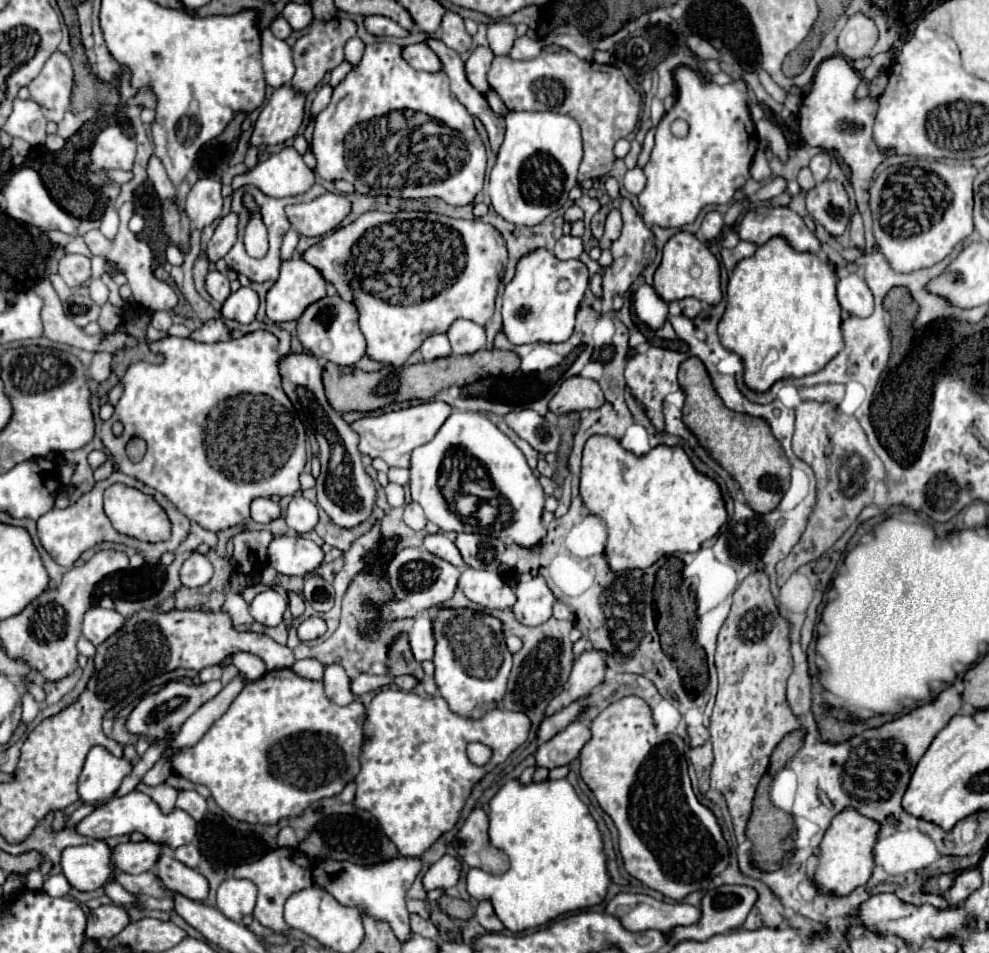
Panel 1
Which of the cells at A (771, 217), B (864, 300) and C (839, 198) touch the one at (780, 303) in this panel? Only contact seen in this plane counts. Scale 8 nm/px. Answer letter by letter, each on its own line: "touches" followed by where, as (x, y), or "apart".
A: touches (789, 244)
B: touches (836, 295)
C: apart

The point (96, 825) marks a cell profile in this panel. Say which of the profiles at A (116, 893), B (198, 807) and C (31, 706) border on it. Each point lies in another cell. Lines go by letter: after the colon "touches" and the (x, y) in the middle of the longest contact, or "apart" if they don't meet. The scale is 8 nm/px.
A: apart
B: touches (187, 814)
C: apart

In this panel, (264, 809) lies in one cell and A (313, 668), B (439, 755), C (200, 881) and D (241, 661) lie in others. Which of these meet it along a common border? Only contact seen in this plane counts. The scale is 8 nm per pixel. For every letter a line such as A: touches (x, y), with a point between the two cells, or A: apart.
A: touches (303, 676)
B: touches (364, 742)
C: apart
D: touches (257, 679)

